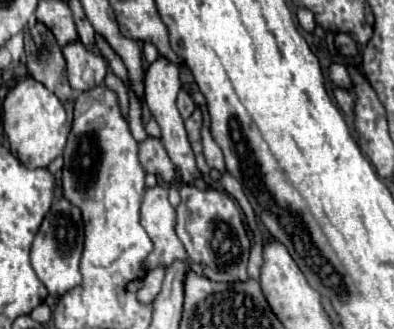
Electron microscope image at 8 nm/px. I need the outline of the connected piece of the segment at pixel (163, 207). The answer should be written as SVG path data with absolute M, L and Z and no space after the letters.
M146 189L140 211L140 225L154 243L154 249L144 261L146 271L156 267L170 267L174 261L186 261L184 245L174 233L174 217L176 211L168 203L168 189Z

